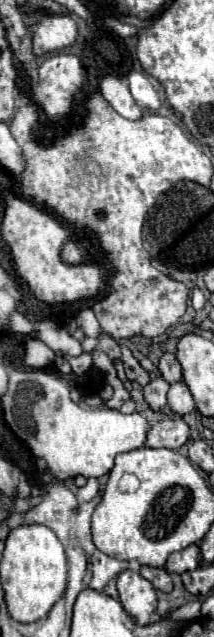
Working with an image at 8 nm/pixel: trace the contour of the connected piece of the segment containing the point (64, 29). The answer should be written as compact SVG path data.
M43 16L39 26L33 28L33 52L47 54L63 50L75 42L77 26L69 16Z

